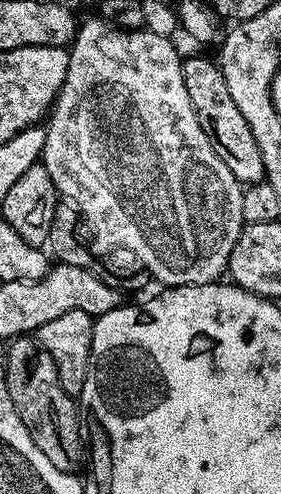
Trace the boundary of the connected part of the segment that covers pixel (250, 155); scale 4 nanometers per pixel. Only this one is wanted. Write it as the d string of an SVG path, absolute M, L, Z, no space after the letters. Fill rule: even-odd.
M205 56L184 57L181 69L183 83L187 86L187 94L191 94L191 106L195 106L199 126L203 126L203 134L215 146L215 154L223 158L227 170L235 174L235 178L243 186L260 184L265 180L263 157L255 142L255 134L251 134L251 126L243 114L239 114L239 106L231 99L227 90L227 82L223 78L220 67L213 64Z

